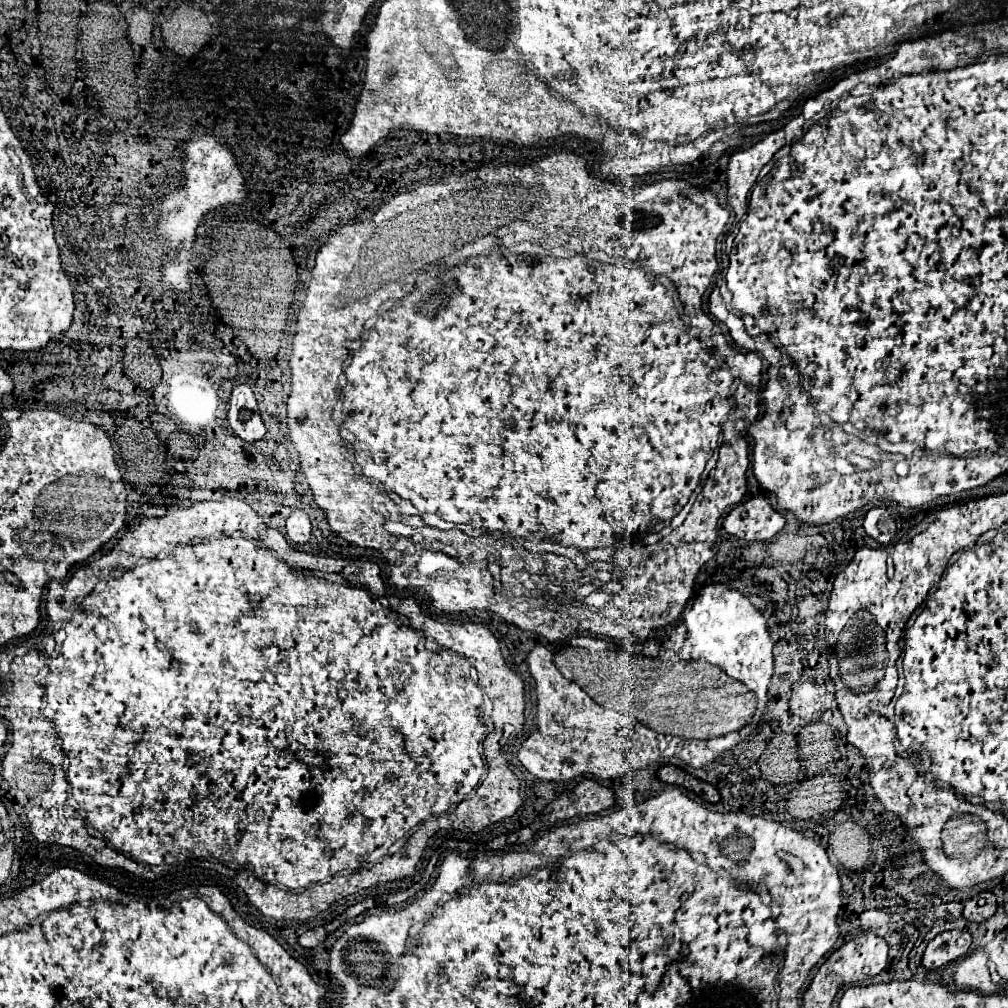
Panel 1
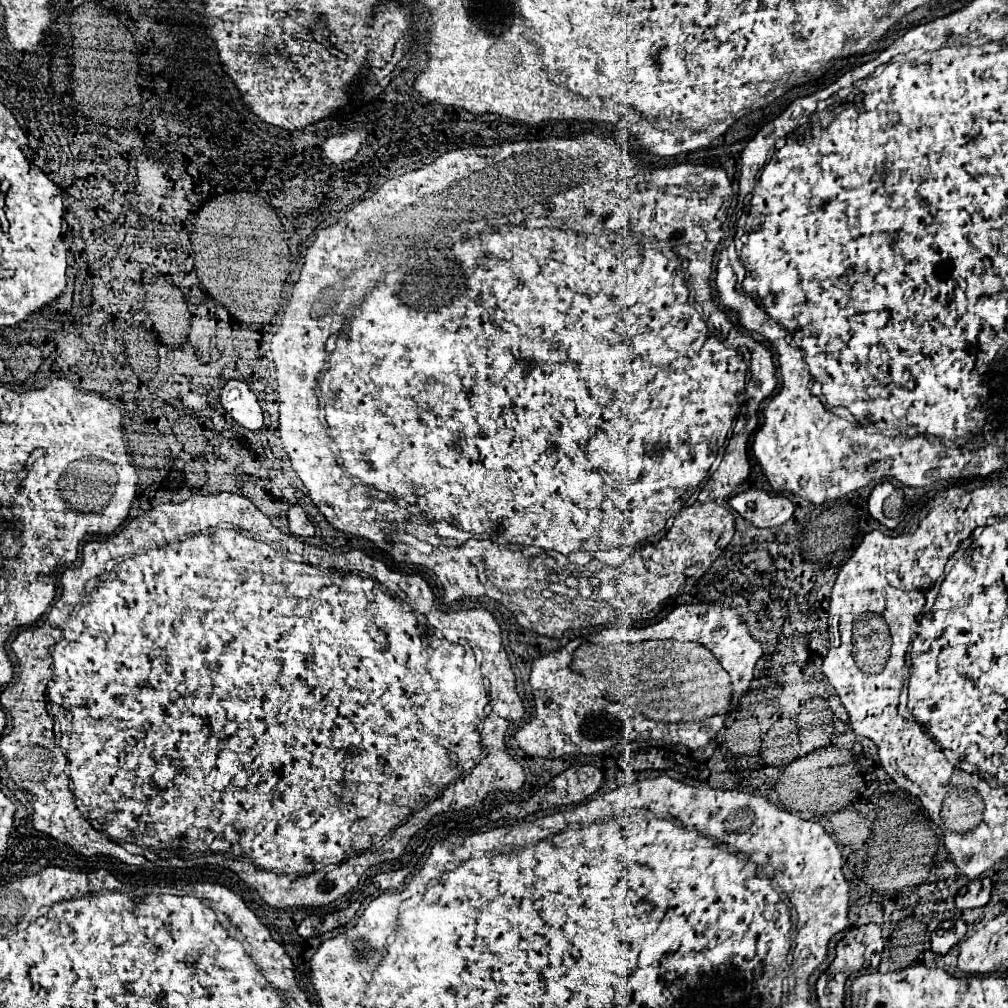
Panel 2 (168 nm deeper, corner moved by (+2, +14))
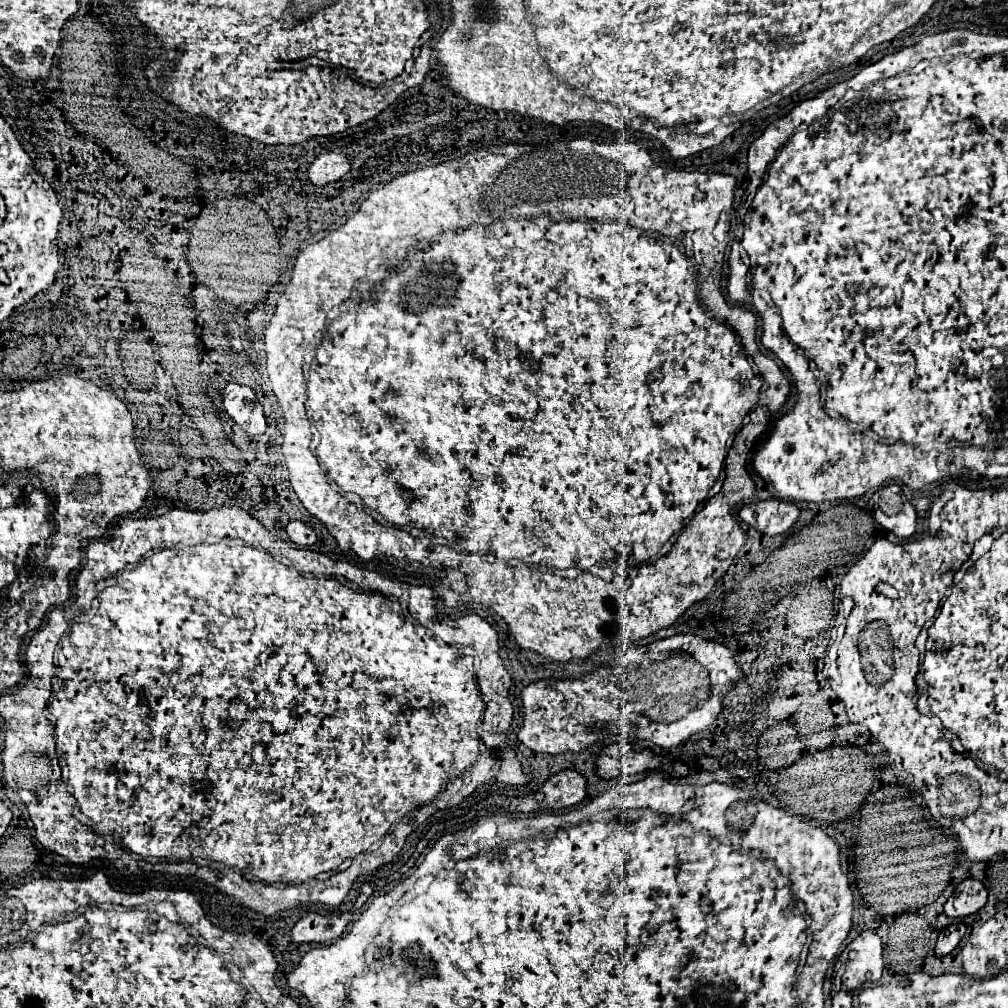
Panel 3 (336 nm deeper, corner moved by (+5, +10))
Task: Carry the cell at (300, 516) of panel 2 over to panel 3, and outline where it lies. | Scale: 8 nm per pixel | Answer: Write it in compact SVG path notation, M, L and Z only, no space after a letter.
M290 521L286 531L288 531L290 541L296 545L314 545L316 543L316 533L310 527L306 527L302 521Z

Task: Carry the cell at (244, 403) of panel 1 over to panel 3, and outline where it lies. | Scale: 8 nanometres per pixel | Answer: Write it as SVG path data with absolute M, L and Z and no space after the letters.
M228 383L224 389L224 409L248 435L262 435L266 431L264 409L250 387Z

